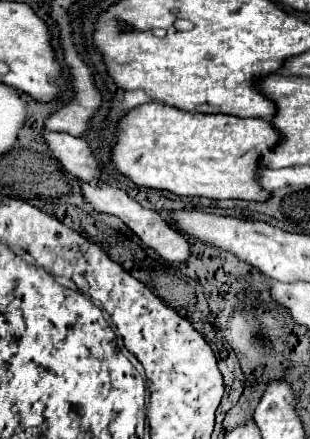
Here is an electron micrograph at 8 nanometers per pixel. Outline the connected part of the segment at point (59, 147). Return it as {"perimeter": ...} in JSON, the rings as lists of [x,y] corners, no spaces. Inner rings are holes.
{"perimeter":[[[44,131],[44,137],[54,157],[64,165],[66,173],[90,185],[96,185],[102,181],[100,163],[84,139],[76,139],[72,135],[54,133],[54,131]]]}

